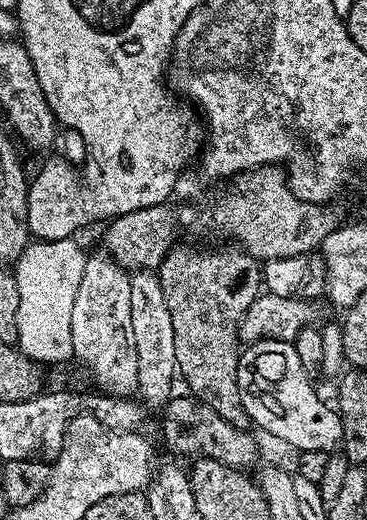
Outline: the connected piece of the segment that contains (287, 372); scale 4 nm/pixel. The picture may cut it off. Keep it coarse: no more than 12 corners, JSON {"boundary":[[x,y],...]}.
{"boundary":[[259,339],[238,365],[249,420],[293,452],[341,446],[339,411],[295,342]]}

